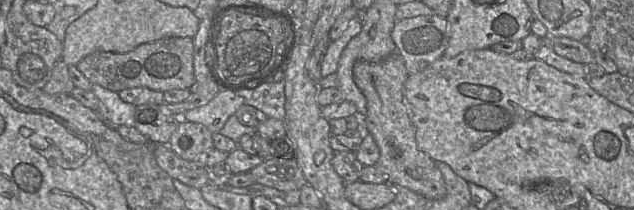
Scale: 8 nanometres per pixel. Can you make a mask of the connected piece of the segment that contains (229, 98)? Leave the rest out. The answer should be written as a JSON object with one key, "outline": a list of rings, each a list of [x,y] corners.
{"outline":[[[222,90],[206,105],[194,108],[183,114],[183,119],[189,122],[200,123],[212,133],[218,133],[230,116],[245,104],[244,99],[228,90]]]}

